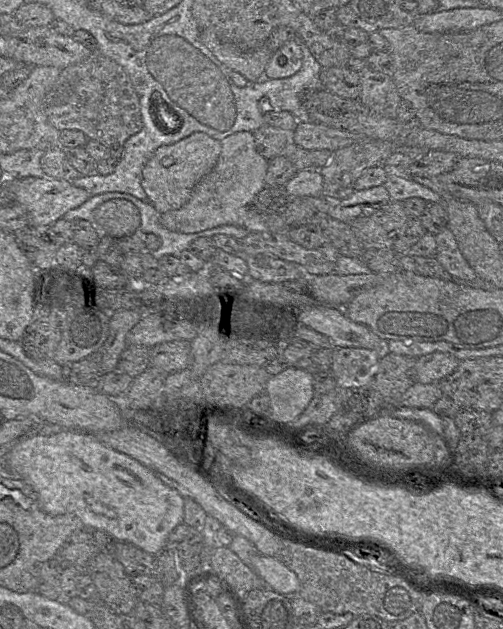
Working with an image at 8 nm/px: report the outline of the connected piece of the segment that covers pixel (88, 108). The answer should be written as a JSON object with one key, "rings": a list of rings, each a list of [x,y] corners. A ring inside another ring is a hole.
{"rings":[[[93,52],[85,61],[60,71],[57,81],[46,94],[45,113],[50,124],[57,130],[79,130],[89,140],[98,141],[109,148],[113,145],[124,145],[129,137],[142,128],[139,97],[128,74],[114,60],[98,52]]]}

